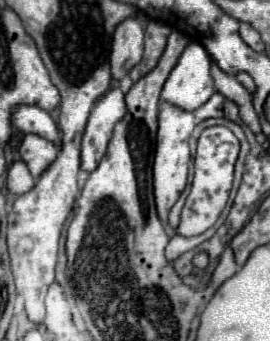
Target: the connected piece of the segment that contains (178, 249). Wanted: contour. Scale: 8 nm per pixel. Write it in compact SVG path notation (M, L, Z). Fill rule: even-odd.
M224 210L224 212L220 214L216 226L212 226L210 230L206 230L206 232L200 234L200 236L192 236L192 238L174 236L174 238L170 238L170 242L168 242L168 246L166 246L166 258L168 258L168 260L176 260L180 254L184 254L184 252L188 252L188 250L192 250L192 248L198 248L202 242L206 242L210 236L214 236L214 232L224 224L226 216L228 216L228 210Z

